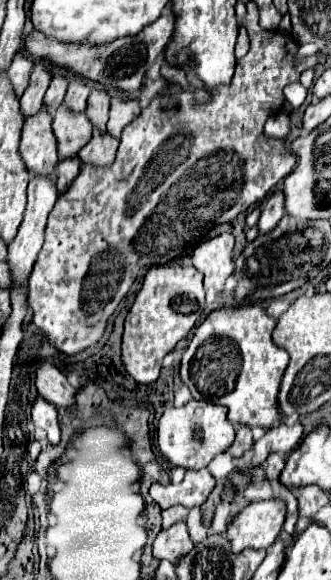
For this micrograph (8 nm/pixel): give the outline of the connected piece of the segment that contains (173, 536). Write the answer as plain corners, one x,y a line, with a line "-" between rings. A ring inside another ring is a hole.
178,520
168,530
160,530
154,540
154,556
158,560
170,560
172,564
176,564
180,556
190,552
190,548
194,548
194,544
184,520

